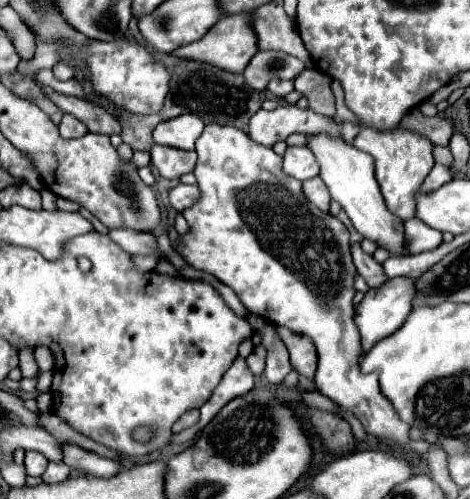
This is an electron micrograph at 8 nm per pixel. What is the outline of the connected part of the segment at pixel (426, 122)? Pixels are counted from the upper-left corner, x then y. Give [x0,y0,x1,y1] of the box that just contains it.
[398,109,452,147]

